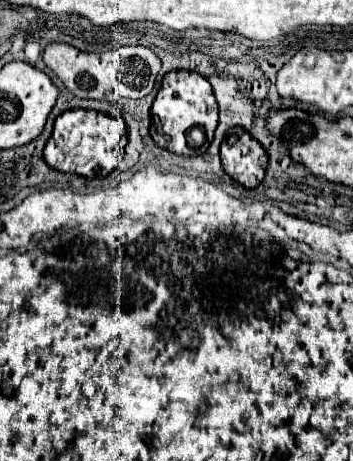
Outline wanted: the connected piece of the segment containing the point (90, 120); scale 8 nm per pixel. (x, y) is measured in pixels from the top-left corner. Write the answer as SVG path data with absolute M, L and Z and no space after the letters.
M73 109L57 117L43 155L45 163L55 171L75 173L85 179L93 179L99 169L99 175L107 177L121 163L125 143L127 143L127 127L123 119L85 109Z

